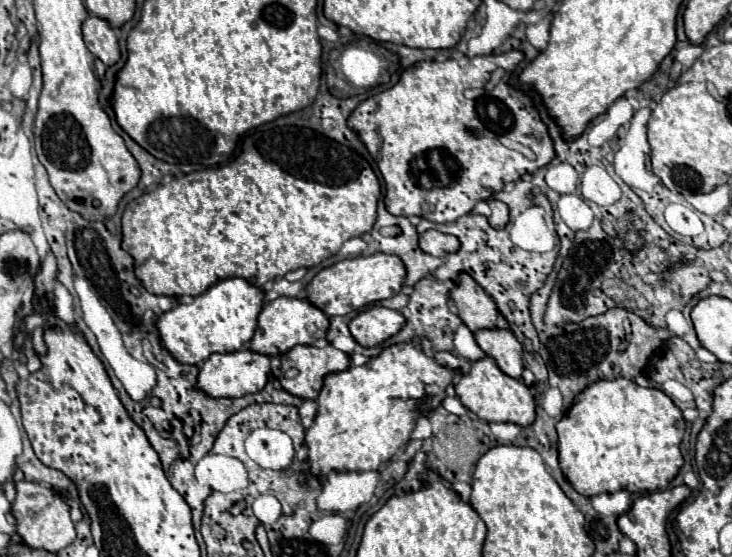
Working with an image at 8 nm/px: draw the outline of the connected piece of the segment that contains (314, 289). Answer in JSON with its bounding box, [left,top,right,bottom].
[308,254,406,316]

